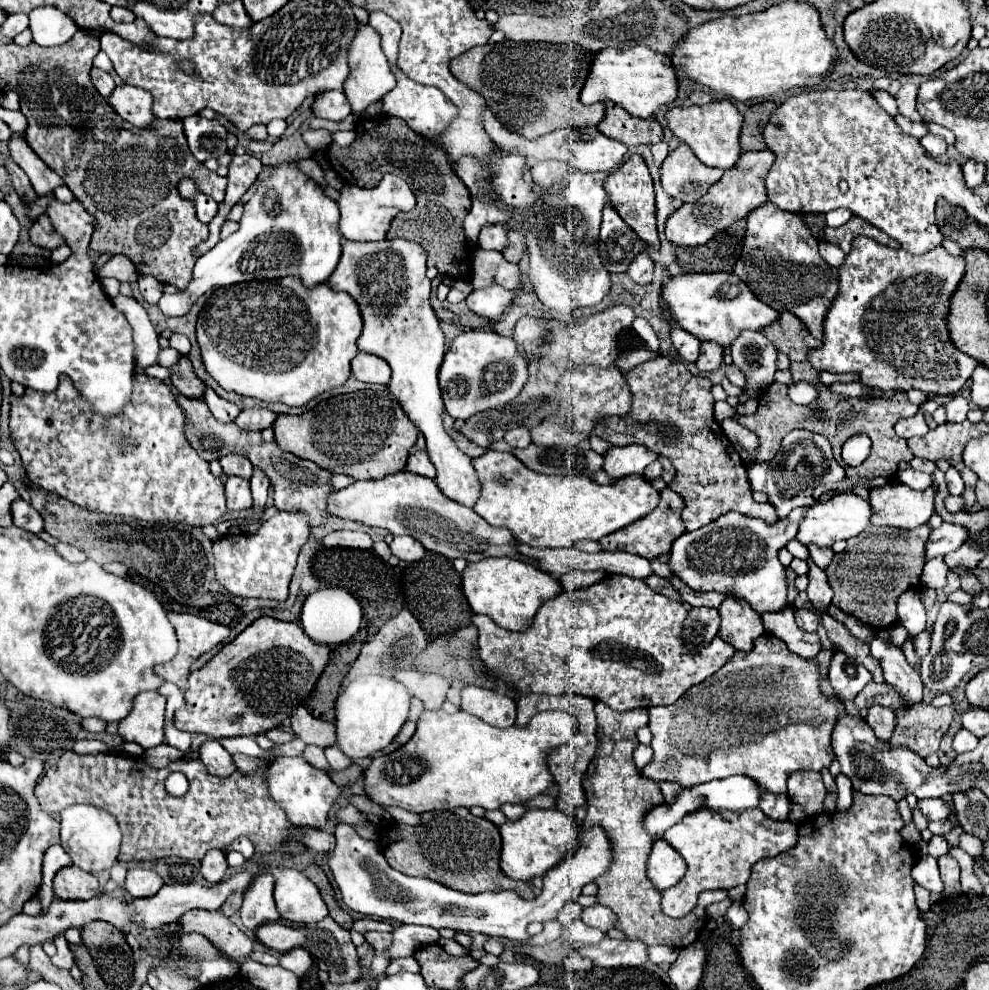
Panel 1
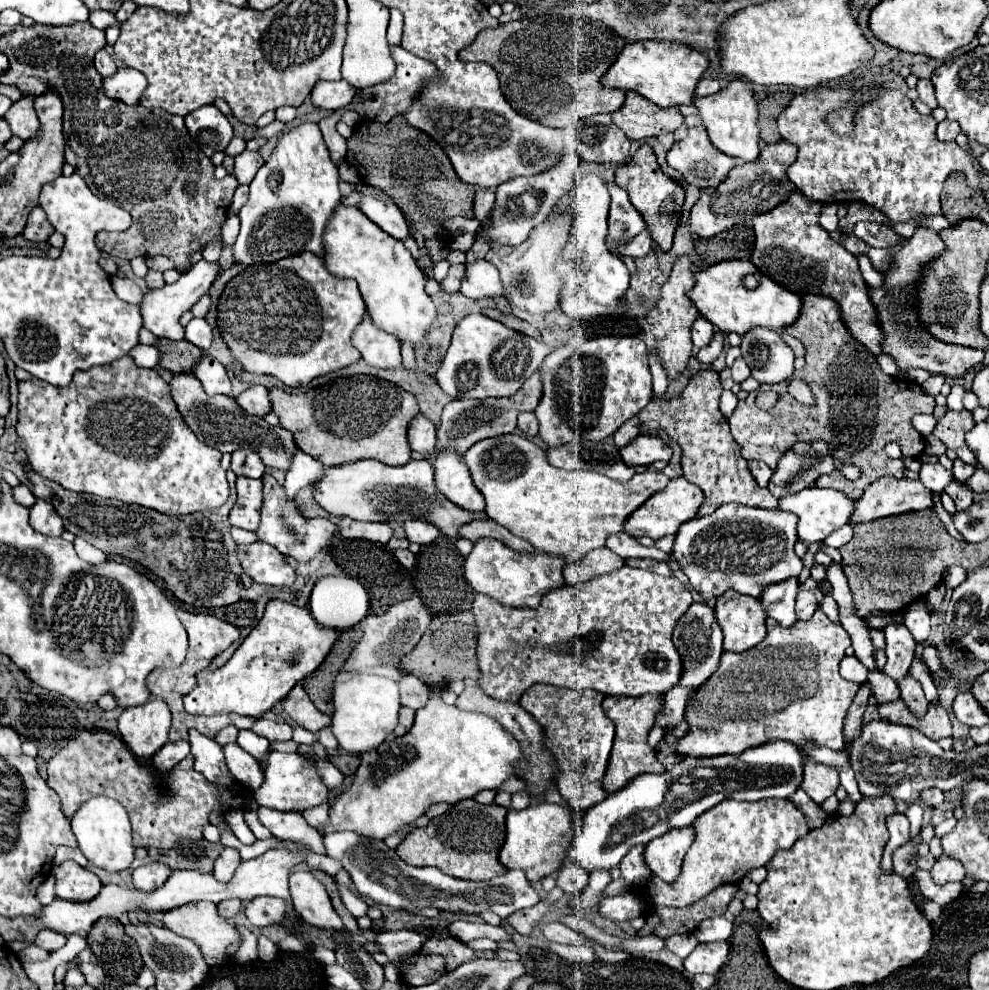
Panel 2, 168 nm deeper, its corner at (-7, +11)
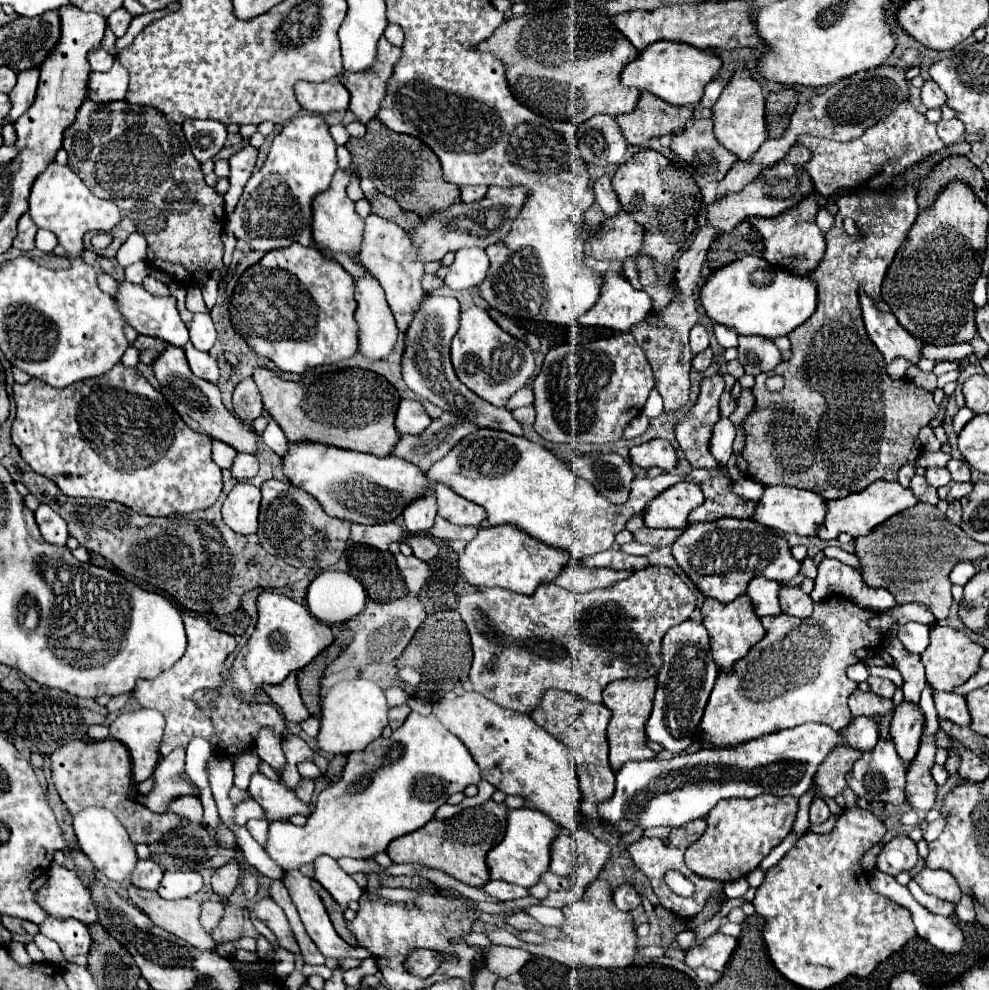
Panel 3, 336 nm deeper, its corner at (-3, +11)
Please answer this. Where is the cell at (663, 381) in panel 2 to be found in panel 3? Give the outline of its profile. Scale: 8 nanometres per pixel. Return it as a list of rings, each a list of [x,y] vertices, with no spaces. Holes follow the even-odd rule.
[[[658,390],[650,392],[650,398],[648,398],[642,414],[646,414],[648,418],[656,418],[656,416],[662,414],[662,396],[658,394]]]

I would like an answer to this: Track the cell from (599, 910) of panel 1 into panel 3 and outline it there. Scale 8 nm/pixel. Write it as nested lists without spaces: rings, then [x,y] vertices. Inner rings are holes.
[[[624,882],[624,884],[618,884],[618,886],[614,888],[614,902],[616,902],[616,906],[618,906],[620,910],[632,912],[632,910],[638,908],[638,904],[640,904],[642,900],[640,900],[640,894],[636,892],[634,884]]]

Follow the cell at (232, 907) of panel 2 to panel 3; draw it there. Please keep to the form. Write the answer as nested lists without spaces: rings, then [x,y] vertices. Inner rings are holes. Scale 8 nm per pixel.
[[[202,902],[202,912],[200,912],[202,928],[204,930],[216,928],[222,914],[224,914],[224,904],[222,902]]]

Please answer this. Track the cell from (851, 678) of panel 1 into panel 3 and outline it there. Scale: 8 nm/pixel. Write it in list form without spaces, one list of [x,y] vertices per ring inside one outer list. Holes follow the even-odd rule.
[[[862,662],[852,664],[852,666],[848,668],[848,678],[854,680],[854,682],[864,682],[868,676],[870,676],[870,674],[868,674],[868,670],[866,670],[866,666],[864,666]]]

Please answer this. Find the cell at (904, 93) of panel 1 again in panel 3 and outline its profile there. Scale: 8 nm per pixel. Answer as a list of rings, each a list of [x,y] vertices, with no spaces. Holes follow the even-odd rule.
[[[928,80],[922,86],[922,102],[926,108],[942,108],[946,104],[946,94],[936,86],[932,80]]]

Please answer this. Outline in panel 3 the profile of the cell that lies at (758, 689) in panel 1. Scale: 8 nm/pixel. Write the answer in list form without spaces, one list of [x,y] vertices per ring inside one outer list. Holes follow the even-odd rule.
[[[830,596],[814,604],[814,612],[810,618],[794,618],[786,614],[760,618],[762,626],[766,628],[766,636],[746,654],[746,658],[738,660],[738,664],[734,666],[734,674],[722,672],[718,676],[696,736],[700,736],[702,742],[710,742],[714,746],[736,746],[806,722],[822,722],[834,730],[844,728],[852,720],[852,714],[848,710],[848,696],[858,686],[846,676],[846,668],[854,662],[860,662],[856,656],[858,648],[874,650],[880,648],[884,642],[882,630],[868,624],[868,620],[876,616],[878,612],[860,608],[848,598]]]

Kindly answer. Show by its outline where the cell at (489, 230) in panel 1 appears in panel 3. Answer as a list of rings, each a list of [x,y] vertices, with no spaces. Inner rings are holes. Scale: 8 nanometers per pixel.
[[[372,118],[366,124],[366,136],[362,140],[350,138],[346,142],[348,152],[352,154],[352,164],[360,178],[370,178],[374,186],[394,198],[400,208],[412,210],[416,214],[428,214],[432,210],[446,210],[452,204],[478,202],[486,194],[486,186],[454,186],[442,178],[442,168],[436,154],[418,138],[396,134],[388,130],[378,118]]]

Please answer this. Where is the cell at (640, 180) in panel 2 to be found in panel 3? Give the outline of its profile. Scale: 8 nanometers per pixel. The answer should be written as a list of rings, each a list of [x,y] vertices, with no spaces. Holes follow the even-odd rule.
[[[640,150],[616,170],[612,176],[612,188],[616,190],[624,212],[644,228],[644,240],[634,258],[648,256],[660,264],[672,262],[694,232],[694,216],[702,208],[700,188],[688,172],[688,166],[684,168],[684,164],[668,160],[656,150]]]

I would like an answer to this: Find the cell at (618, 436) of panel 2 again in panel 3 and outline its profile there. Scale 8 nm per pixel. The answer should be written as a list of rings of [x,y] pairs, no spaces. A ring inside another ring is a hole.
[[[640,414],[638,418],[634,418],[630,424],[628,424],[628,428],[624,430],[624,438],[636,438],[636,436],[640,436],[640,434],[644,434],[646,432],[646,428],[648,428],[648,418],[644,416],[644,414]]]

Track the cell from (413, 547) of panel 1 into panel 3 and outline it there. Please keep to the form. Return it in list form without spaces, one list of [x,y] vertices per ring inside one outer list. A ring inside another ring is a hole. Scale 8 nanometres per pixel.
[[[430,490],[424,496],[410,502],[410,506],[406,506],[402,516],[404,516],[404,524],[406,524],[410,534],[426,534],[430,530],[430,526],[434,524],[434,518],[436,518],[434,492]]]

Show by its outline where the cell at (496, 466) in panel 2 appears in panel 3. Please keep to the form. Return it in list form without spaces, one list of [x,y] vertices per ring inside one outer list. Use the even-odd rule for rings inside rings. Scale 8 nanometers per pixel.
[[[500,430],[468,434],[444,458],[434,462],[426,478],[434,484],[442,482],[458,496],[482,506],[492,526],[514,524],[536,540],[566,550],[574,560],[612,548],[614,536],[624,530],[636,512],[642,512],[660,492],[684,480],[678,474],[660,474],[654,480],[634,478],[630,500],[624,506],[614,506],[550,450]]]

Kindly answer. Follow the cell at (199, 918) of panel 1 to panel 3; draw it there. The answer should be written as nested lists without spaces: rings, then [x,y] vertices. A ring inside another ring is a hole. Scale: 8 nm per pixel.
[[[128,886],[130,900],[148,914],[148,918],[164,928],[166,932],[186,940],[194,948],[200,950],[216,950],[216,940],[212,940],[206,930],[200,926],[200,902],[182,898],[182,900],[164,900],[158,892],[140,890],[136,886]]]

